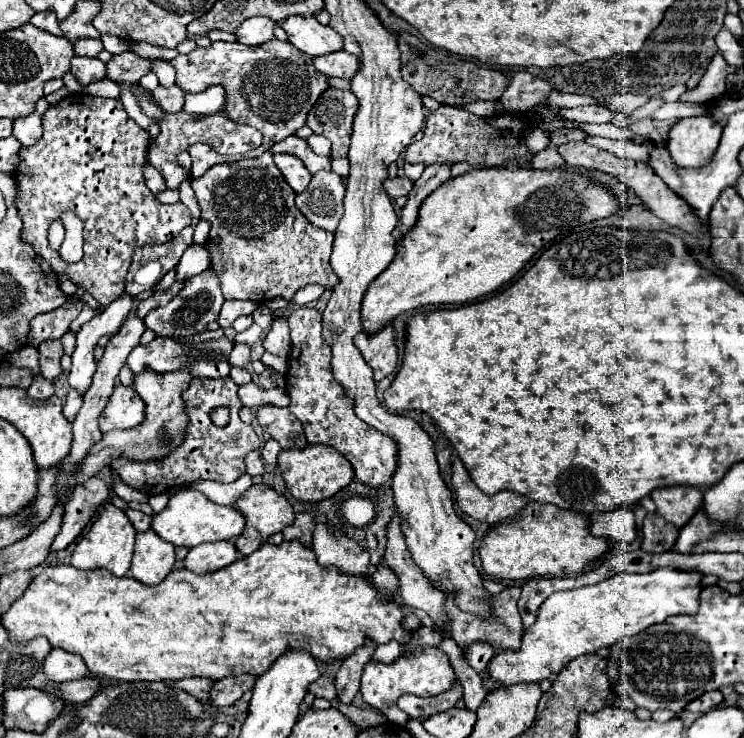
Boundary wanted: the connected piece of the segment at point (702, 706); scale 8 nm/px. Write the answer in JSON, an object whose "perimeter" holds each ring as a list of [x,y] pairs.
{"perimeter":[[[708,691],[704,695],[700,695],[698,699],[694,699],[692,703],[686,705],[686,711],[692,711],[692,713],[706,713],[714,707],[718,707],[720,703],[724,701],[724,695],[720,691]]]}

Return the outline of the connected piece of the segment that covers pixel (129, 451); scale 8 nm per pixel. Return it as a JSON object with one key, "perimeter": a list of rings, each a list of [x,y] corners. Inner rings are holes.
{"perimeter":[[[144,371],[144,375],[136,375],[134,377],[134,389],[144,399],[146,409],[148,409],[144,423],[140,427],[134,427],[134,429],[106,433],[88,451],[88,455],[80,463],[80,475],[76,475],[76,479],[72,479],[72,483],[68,483],[68,487],[72,489],[74,485],[82,483],[86,477],[98,475],[118,455],[128,457],[128,459],[136,459],[136,461],[150,461],[150,459],[160,459],[160,457],[168,455],[168,451],[176,449],[184,439],[184,427],[188,423],[188,417],[184,413],[184,403],[182,403],[180,395],[182,395],[184,387],[188,387],[190,379],[192,377],[188,375],[188,371],[174,371],[174,373]]]}

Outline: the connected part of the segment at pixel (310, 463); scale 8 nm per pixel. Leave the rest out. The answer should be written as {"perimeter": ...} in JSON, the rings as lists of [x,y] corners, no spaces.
{"perimeter":[[[308,445],[306,449],[284,449],[278,455],[278,467],[292,495],[308,503],[328,499],[354,481],[352,465],[348,463],[348,459],[344,459],[344,455],[340,455],[330,445]]]}

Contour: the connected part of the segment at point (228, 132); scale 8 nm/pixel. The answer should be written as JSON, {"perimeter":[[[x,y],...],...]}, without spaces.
{"perimeter":[[[162,111],[160,133],[150,145],[148,163],[164,175],[170,189],[178,189],[184,181],[190,179],[190,171],[178,165],[178,153],[186,151],[194,143],[208,143],[210,147],[214,147],[222,155],[242,155],[250,149],[256,149],[262,143],[262,135],[260,135],[260,131],[256,131],[248,125],[234,123],[228,117],[228,113],[196,115],[196,113],[166,113],[166,111]]]}

